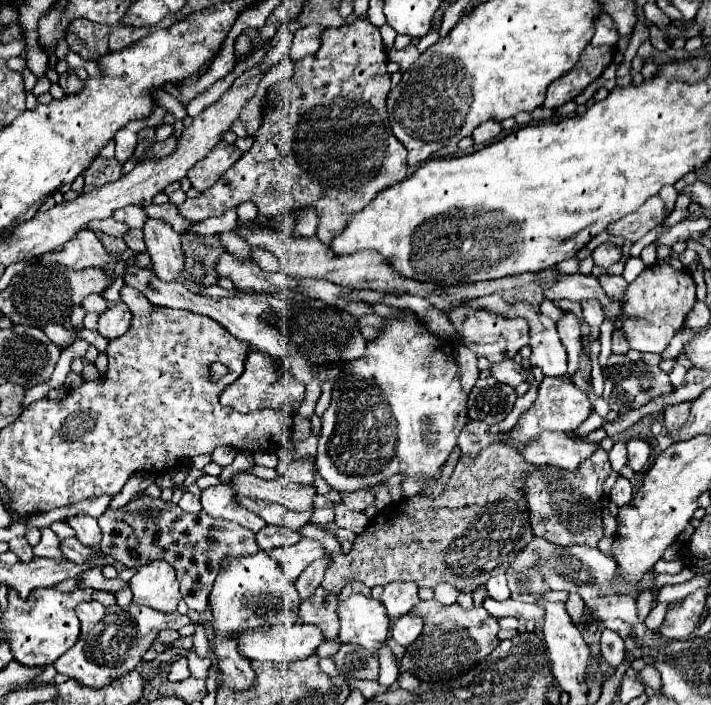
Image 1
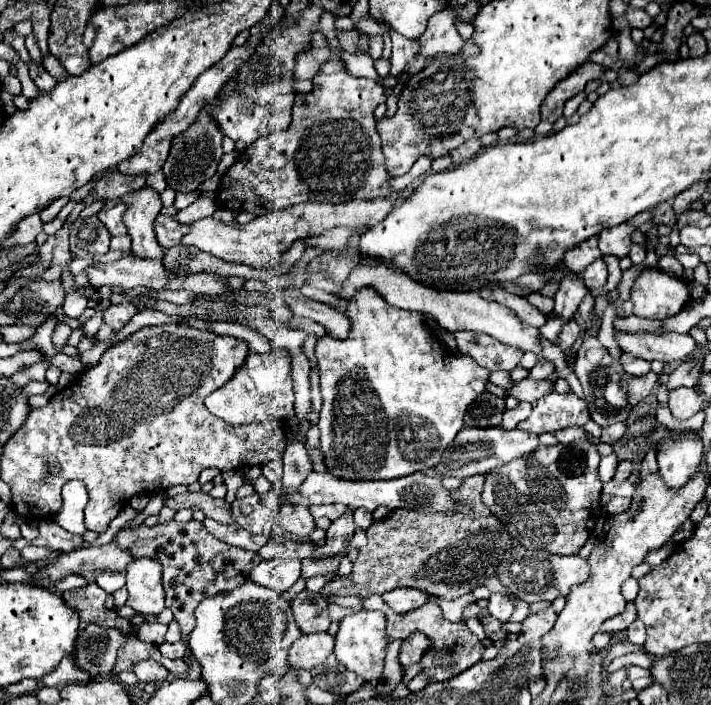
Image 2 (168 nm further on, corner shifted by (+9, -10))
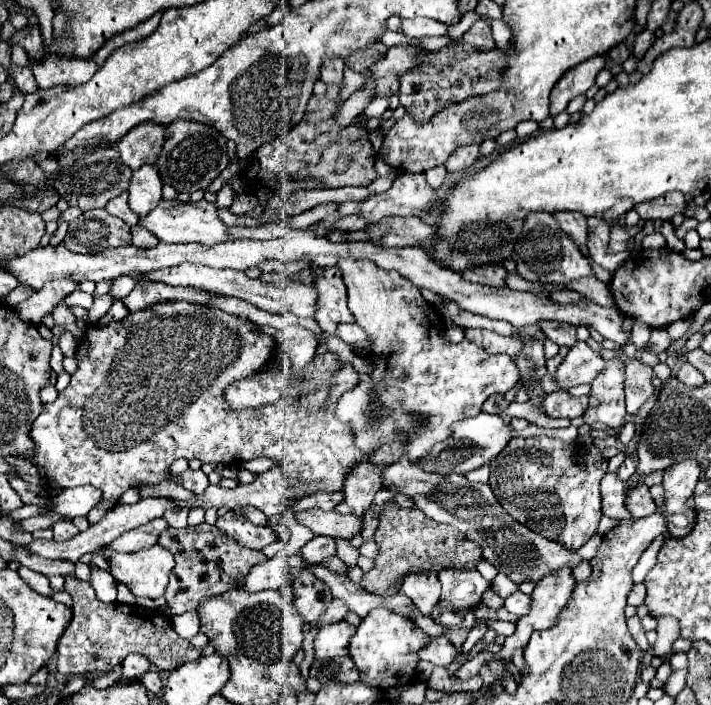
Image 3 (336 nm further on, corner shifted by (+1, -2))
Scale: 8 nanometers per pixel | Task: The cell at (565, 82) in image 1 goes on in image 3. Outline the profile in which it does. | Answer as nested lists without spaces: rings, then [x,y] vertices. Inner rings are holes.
[[[594,56],[586,62],[582,62],[576,68],[570,68],[552,88],[550,94],[550,116],[560,114],[562,110],[566,110],[568,102],[580,94],[586,94],[586,90],[594,84],[596,74],[606,66],[606,58],[604,56]]]

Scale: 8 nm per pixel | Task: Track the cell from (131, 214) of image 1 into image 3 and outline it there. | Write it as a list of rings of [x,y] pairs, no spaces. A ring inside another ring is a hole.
[[[122,192],[120,196],[112,198],[112,200],[106,204],[106,210],[108,210],[112,216],[124,220],[128,226],[138,224],[138,216],[128,208],[128,192]]]

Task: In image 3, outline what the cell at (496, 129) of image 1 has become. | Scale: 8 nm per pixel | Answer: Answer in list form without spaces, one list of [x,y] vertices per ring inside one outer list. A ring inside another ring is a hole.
[[[478,144],[460,146],[460,148],[456,148],[456,150],[452,152],[452,156],[446,160],[446,168],[448,168],[450,172],[456,172],[456,170],[460,170],[460,168],[466,168],[466,166],[470,166],[470,164],[476,160],[478,152],[480,152],[480,146],[478,146]]]

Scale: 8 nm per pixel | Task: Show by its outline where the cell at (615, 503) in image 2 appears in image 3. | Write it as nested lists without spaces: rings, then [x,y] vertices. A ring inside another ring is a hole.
[[[640,484],[640,486],[634,486],[626,492],[626,508],[628,512],[634,516],[634,518],[642,518],[646,514],[652,514],[656,512],[656,504],[650,496],[650,490],[646,484]]]

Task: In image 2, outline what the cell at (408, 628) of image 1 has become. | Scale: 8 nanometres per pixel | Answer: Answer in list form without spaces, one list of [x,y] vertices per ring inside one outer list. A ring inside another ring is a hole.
[[[420,632],[410,634],[410,638],[406,638],[406,642],[402,646],[400,664],[404,668],[412,666],[412,664],[418,664],[422,660],[422,654],[426,654],[428,648],[430,648],[430,640],[424,634],[420,634]]]

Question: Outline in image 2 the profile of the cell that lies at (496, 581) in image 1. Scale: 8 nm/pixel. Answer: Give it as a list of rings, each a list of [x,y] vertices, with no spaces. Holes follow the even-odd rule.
[[[492,594],[490,596],[490,604],[488,604],[490,614],[500,620],[500,622],[508,622],[512,612],[514,612],[514,604],[510,600],[508,594]]]

